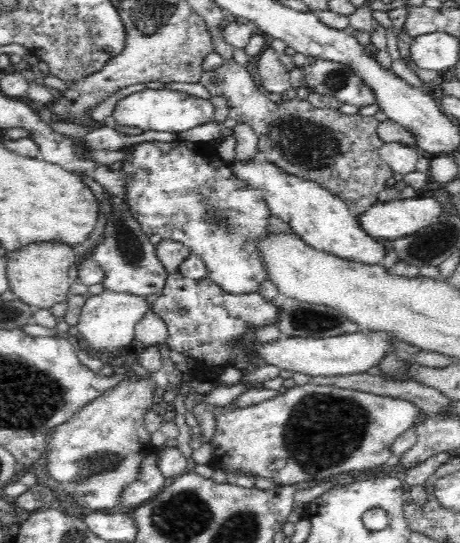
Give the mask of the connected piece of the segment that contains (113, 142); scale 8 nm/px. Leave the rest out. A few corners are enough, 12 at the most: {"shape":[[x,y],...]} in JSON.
{"shape":[[103,126],[83,141],[101,150],[121,150],[139,142],[172,142],[175,132],[147,130],[128,135]]}

